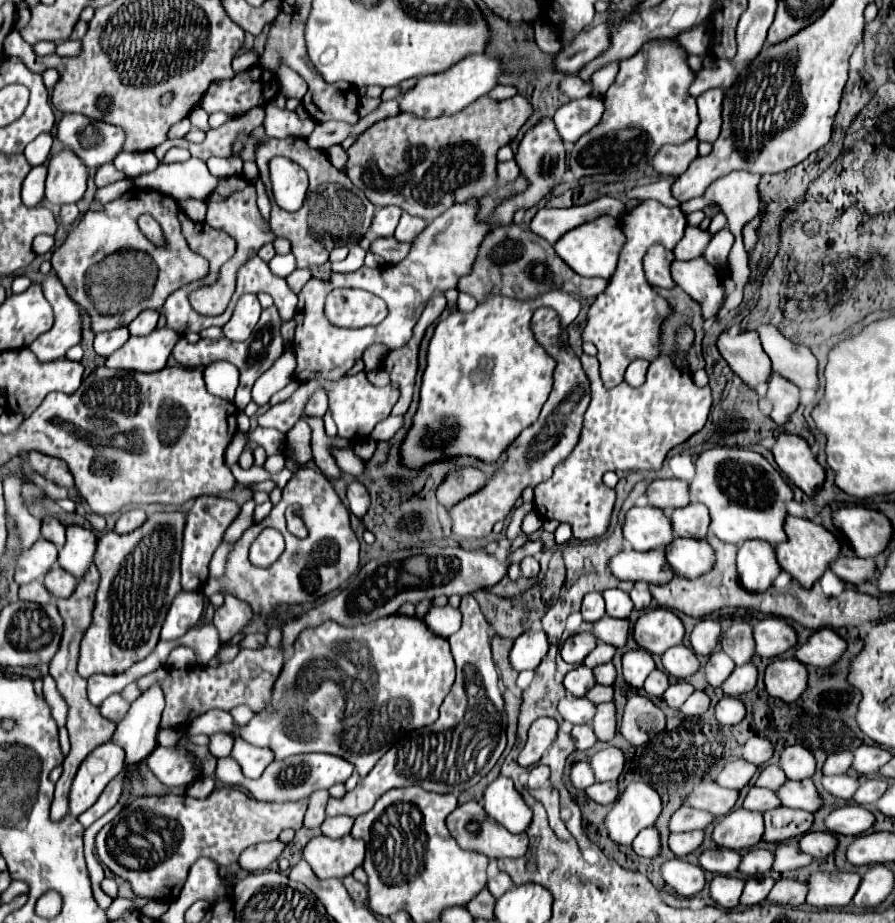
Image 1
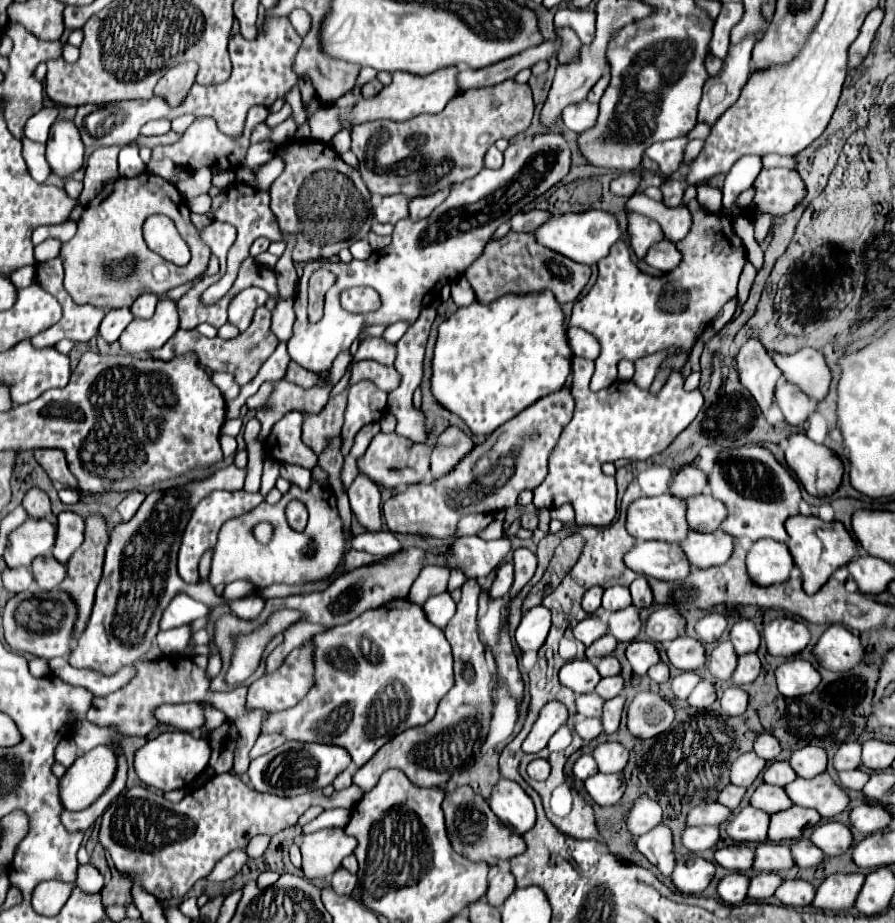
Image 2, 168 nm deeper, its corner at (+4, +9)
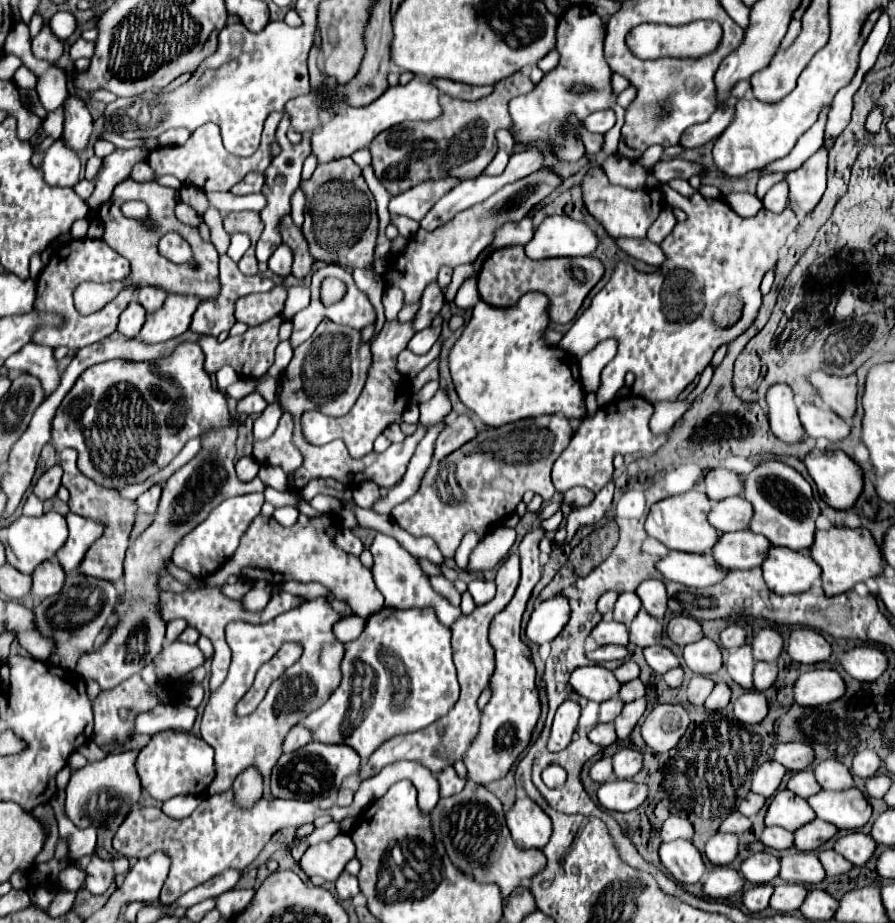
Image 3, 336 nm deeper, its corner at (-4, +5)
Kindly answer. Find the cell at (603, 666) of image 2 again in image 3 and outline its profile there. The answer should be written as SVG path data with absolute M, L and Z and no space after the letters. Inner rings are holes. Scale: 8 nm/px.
M627 659L627 661L623 661L623 665L617 667L613 673L615 673L615 677L619 679L619 683L629 683L629 681L633 681L633 679L639 677L639 665L637 665L635 661Z

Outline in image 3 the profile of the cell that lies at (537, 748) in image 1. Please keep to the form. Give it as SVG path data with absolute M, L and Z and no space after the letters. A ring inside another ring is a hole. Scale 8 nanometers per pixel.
M565 701L557 709L551 737L549 737L549 745L547 745L549 751L563 751L571 743L573 733L579 723L579 715L581 715L581 707L577 701Z

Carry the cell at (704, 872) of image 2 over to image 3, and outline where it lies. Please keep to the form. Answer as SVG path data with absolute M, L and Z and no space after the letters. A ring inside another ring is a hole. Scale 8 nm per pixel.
M715 867L703 879L703 891L713 899L727 899L741 891L745 885L745 877L731 867Z

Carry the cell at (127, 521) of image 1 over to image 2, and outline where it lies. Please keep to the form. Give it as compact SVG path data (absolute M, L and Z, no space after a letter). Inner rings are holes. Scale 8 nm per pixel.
M131 491L131 493L119 503L119 507L117 507L121 519L123 519L123 521L129 521L129 519L137 513L137 509L141 507L143 499L145 499L143 493L139 493L139 491Z

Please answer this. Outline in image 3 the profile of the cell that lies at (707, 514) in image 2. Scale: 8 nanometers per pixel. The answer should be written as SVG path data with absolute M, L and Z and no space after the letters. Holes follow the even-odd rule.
M729 497L717 501L709 513L709 523L721 533L749 529L753 517L753 505L743 497Z

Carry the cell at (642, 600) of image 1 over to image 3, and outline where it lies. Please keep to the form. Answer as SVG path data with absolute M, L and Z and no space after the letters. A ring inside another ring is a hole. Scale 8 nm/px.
M659 579L643 581L637 587L637 595L643 601L643 609L649 615L653 615L657 619L663 619L663 615L667 611L667 589L665 589L663 581L659 581Z

